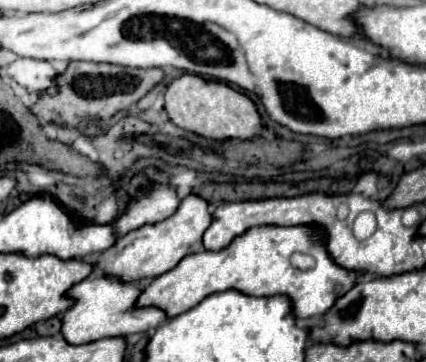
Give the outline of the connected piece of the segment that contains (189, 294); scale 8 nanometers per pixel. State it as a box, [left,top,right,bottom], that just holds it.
[140,225,360,319]

